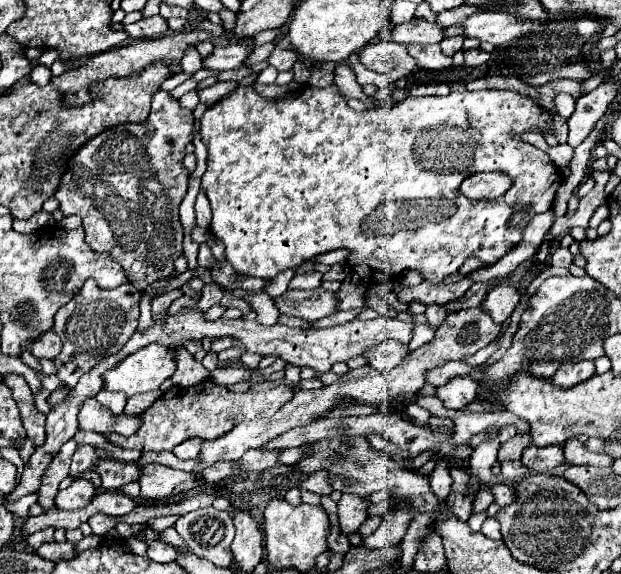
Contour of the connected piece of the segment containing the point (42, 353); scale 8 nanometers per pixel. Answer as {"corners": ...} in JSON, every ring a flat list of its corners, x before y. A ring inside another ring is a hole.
{"corners":[[48,330,48,332,40,334,36,340,30,342,30,352,36,358,48,358,48,360,52,360,60,352,60,338,52,330]]}

